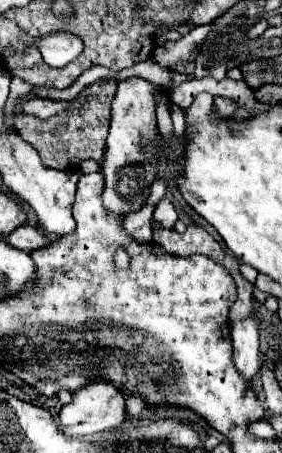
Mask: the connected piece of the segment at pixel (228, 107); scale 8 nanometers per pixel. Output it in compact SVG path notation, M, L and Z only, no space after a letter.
M217 97L215 99L215 113L221 117L231 117L235 113L239 113L239 107L233 99L225 99L225 97Z

